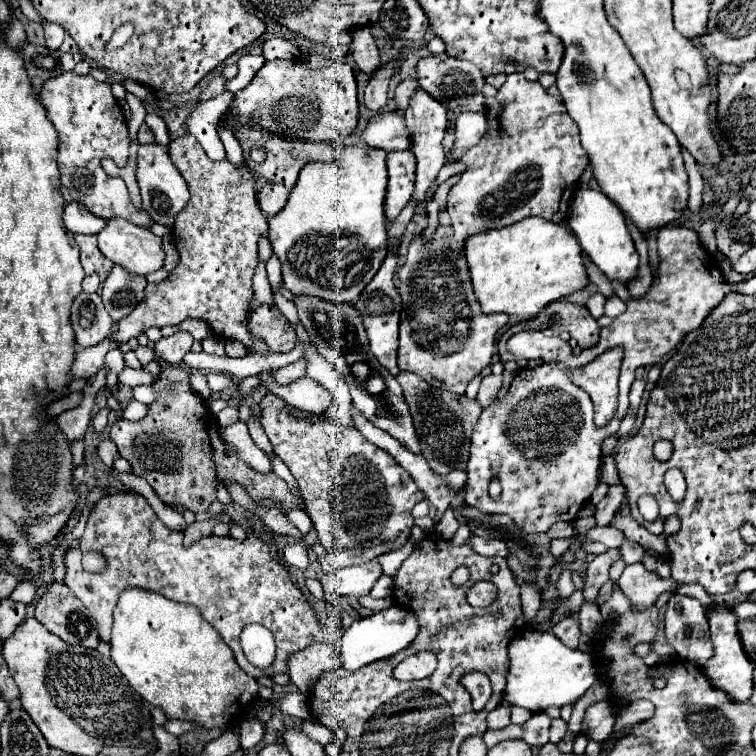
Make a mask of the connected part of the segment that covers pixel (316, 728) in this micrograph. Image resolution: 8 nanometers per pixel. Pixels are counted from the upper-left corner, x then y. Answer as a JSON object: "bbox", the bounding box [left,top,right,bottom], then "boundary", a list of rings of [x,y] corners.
{"bbox":[302,719,332,745],"boundary":[[[308,719],[308,721],[304,721],[304,725],[302,725],[302,731],[304,731],[304,733],[310,737],[310,739],[318,741],[320,745],[328,745],[328,743],[330,743],[330,739],[332,739],[332,731],[330,731],[328,727],[324,727],[322,723],[314,721],[314,719]]]}

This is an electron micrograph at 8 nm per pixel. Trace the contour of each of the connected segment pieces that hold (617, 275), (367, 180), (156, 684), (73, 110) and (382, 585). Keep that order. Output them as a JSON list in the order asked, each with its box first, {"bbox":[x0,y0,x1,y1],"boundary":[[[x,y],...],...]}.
[{"bbox":[568,189,638,285],"boundary":[[[578,189],[574,195],[574,201],[570,205],[570,215],[568,215],[568,225],[578,237],[578,243],[582,245],[584,253],[600,267],[600,271],[622,285],[630,285],[638,277],[638,253],[634,249],[630,231],[626,227],[624,215],[620,213],[618,207],[602,191],[594,189]]]},{"bbox":[268,143,388,303],"boundary":[[[366,143],[344,147],[342,159],[336,163],[308,163],[308,167],[300,171],[286,207],[268,221],[268,239],[274,255],[282,263],[284,287],[292,291],[292,295],[300,295],[300,291],[304,291],[304,279],[308,279],[308,291],[304,291],[304,295],[332,303],[352,303],[362,293],[388,253],[384,219],[386,185],[386,151],[368,147]]]},{"bbox":[112,589,258,729],"boundary":[[[126,589],[120,595],[120,601],[114,609],[114,627],[112,627],[112,661],[128,679],[132,689],[140,693],[148,703],[160,707],[166,713],[166,719],[184,719],[198,723],[204,729],[236,727],[248,711],[252,709],[258,697],[258,683],[246,675],[234,659],[232,649],[220,639],[218,631],[200,615],[192,605],[178,603],[152,593],[146,589]]]},{"bbox":[40,71,152,227],"boundary":[[[74,71],[70,73],[62,73],[60,77],[48,79],[48,83],[44,83],[42,91],[40,91],[40,101],[48,113],[48,119],[52,121],[52,125],[58,131],[58,167],[60,167],[60,193],[64,197],[64,201],[76,201],[80,205],[84,205],[92,215],[102,217],[102,219],[114,219],[114,217],[124,217],[140,227],[150,227],[152,219],[144,209],[136,209],[132,205],[128,187],[124,183],[124,179],[120,177],[108,177],[106,171],[102,169],[100,161],[104,155],[110,155],[118,167],[126,167],[128,163],[128,127],[126,127],[126,117],[118,105],[118,101],[112,97],[110,85],[108,83],[98,83],[92,75],[80,77]]]},{"bbox":[370,577,392,597],"boundary":[[[382,577],[376,585],[374,591],[370,593],[370,597],[388,597],[392,593],[392,579],[390,577]]]}]

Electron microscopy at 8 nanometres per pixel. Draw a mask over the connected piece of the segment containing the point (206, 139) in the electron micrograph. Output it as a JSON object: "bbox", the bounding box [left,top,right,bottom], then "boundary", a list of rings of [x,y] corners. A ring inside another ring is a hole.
{"bbox":[186,91,234,161],"boundary":[[[224,91],[222,95],[216,95],[210,101],[202,101],[192,109],[192,113],[186,119],[188,133],[192,133],[200,141],[200,145],[204,147],[204,151],[212,161],[226,159],[224,145],[216,133],[216,125],[218,119],[228,111],[232,97],[234,97],[232,93]]]}

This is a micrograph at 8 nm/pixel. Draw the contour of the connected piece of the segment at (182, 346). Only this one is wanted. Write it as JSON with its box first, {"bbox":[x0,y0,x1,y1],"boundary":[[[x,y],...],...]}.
{"bbox":[154,333,194,365],"boundary":[[[174,333],[172,337],[162,337],[156,345],[154,345],[154,351],[156,351],[156,357],[160,361],[164,361],[166,365],[180,365],[184,355],[190,351],[194,339],[190,333]]]}

